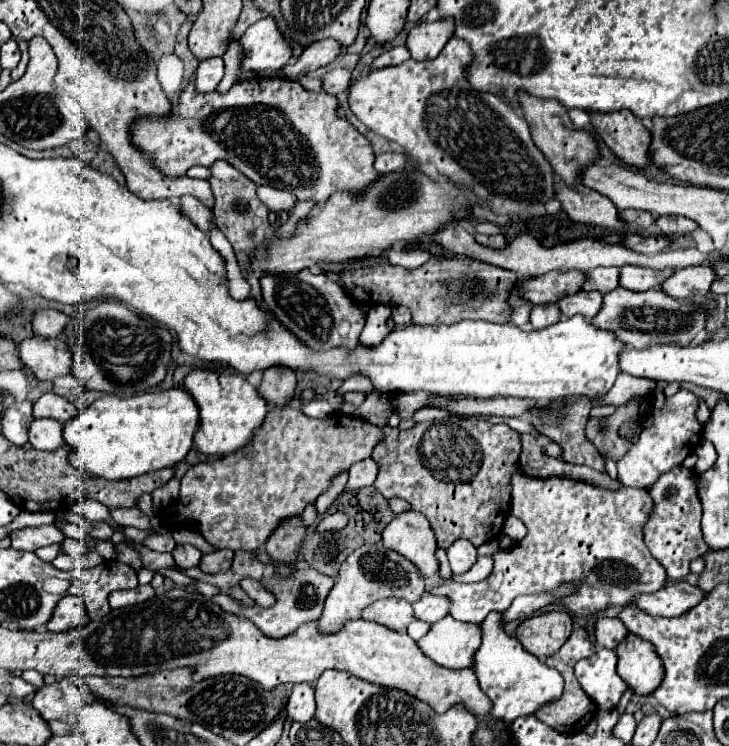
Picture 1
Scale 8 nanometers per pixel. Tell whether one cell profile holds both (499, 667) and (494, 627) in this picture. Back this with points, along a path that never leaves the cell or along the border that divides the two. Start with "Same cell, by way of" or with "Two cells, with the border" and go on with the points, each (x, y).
Same cell, by way of (494, 645)

